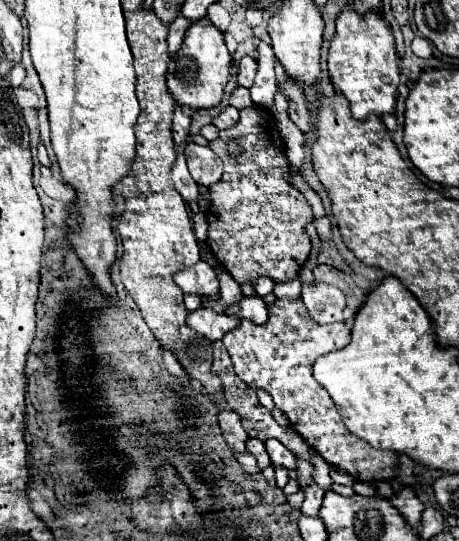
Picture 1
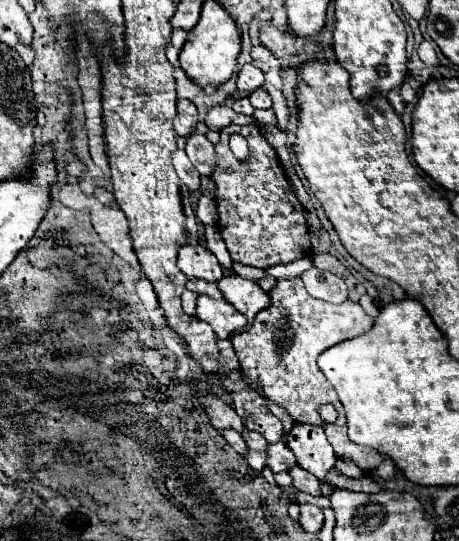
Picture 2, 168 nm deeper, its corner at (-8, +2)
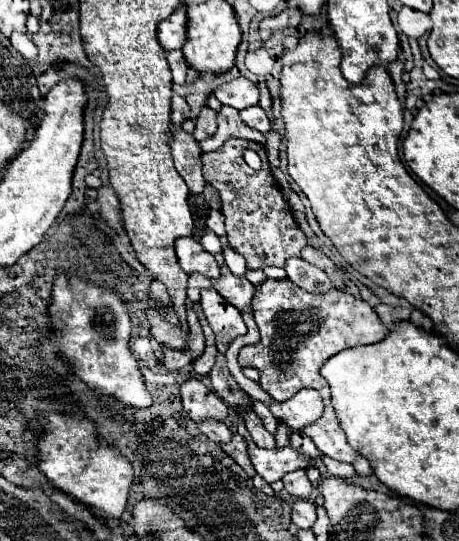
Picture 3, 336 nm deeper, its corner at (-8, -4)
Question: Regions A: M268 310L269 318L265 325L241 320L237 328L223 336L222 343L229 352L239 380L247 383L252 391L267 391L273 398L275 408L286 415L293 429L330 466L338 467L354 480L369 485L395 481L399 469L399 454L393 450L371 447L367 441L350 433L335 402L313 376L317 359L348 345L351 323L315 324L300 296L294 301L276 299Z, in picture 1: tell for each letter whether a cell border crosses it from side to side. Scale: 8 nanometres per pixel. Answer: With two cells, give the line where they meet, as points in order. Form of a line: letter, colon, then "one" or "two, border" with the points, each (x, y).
A: one

